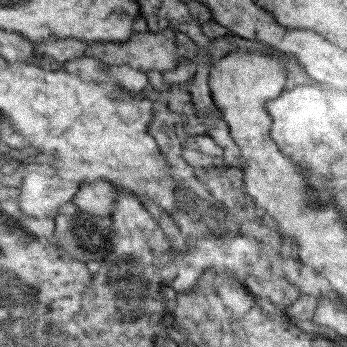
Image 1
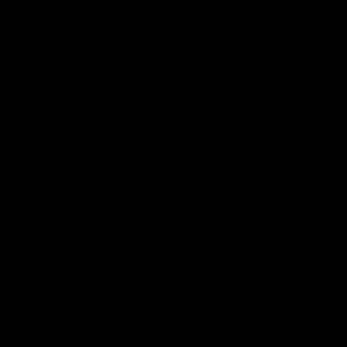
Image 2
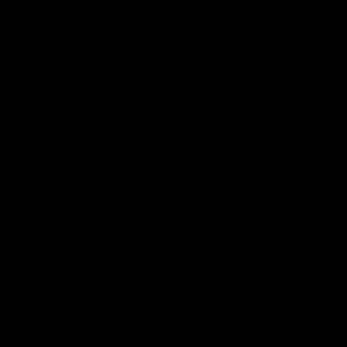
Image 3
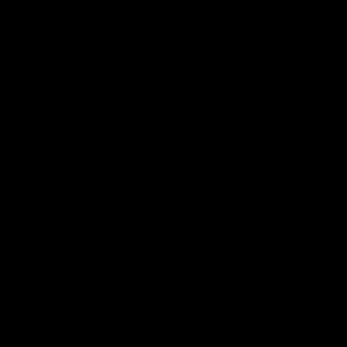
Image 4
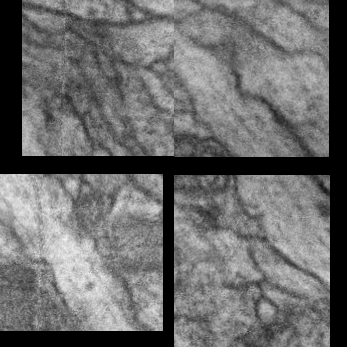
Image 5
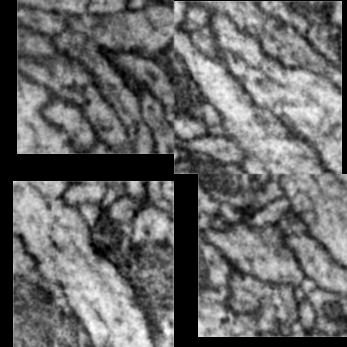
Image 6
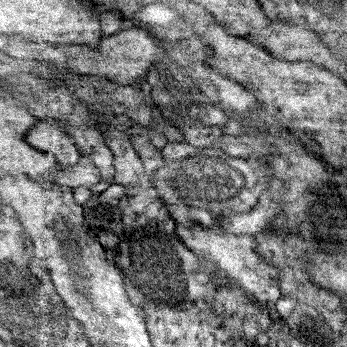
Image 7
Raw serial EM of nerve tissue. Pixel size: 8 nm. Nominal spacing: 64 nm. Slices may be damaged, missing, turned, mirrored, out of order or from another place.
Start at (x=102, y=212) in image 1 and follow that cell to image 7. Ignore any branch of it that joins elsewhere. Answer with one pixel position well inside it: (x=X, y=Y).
(x=84, y=174)

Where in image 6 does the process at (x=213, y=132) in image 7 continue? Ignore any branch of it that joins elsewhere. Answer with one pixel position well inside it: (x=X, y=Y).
(x=187, y=130)

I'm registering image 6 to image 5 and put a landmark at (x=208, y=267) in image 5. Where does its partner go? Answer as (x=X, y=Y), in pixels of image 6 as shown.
(x=249, y=266)

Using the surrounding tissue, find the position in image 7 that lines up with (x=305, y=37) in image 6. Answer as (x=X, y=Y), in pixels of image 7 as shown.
(x=316, y=27)

